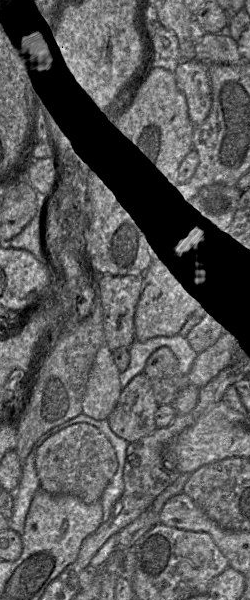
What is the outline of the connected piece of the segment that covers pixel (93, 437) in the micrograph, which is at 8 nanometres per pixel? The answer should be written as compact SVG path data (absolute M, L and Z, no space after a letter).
M89 423L70 425L47 438L38 448L35 467L40 488L54 495L72 495L87 504L99 501L114 477L118 461L108 437Z

